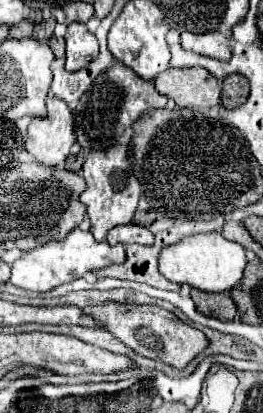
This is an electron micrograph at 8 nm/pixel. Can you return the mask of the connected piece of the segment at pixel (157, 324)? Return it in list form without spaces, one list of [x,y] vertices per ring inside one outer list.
[[[112,302],[112,304],[84,308],[84,312],[104,322],[104,328],[112,332],[118,340],[122,340],[126,346],[130,346],[134,352],[170,364],[178,370],[184,370],[208,346],[208,338],[200,330],[180,322],[172,312],[158,306],[134,306],[134,304],[128,306],[128,304]]]

